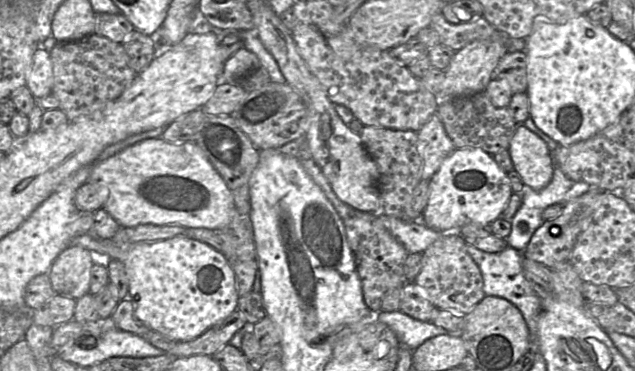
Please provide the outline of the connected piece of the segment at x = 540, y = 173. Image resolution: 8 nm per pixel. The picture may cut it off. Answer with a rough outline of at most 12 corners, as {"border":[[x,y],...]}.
{"border":[[523,124],[508,151],[524,184],[542,190],[554,160]]}

